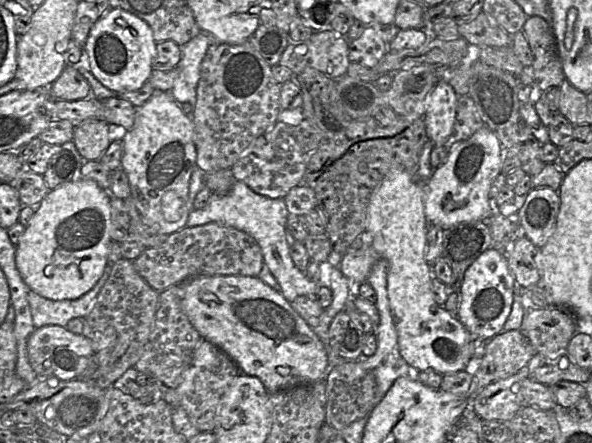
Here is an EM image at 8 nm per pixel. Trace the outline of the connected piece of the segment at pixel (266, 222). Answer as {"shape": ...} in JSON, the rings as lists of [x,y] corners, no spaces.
{"shape":[[[236,180],[226,194],[212,193],[202,209],[192,210],[188,215],[187,227],[217,223],[245,232],[260,246],[264,264],[280,285],[280,292],[288,302],[291,303],[295,298],[303,295],[316,301],[316,293],[321,285],[319,282],[309,281],[305,273],[294,265],[290,255],[285,238],[288,214],[284,199],[271,199],[260,195],[245,183]]]}

